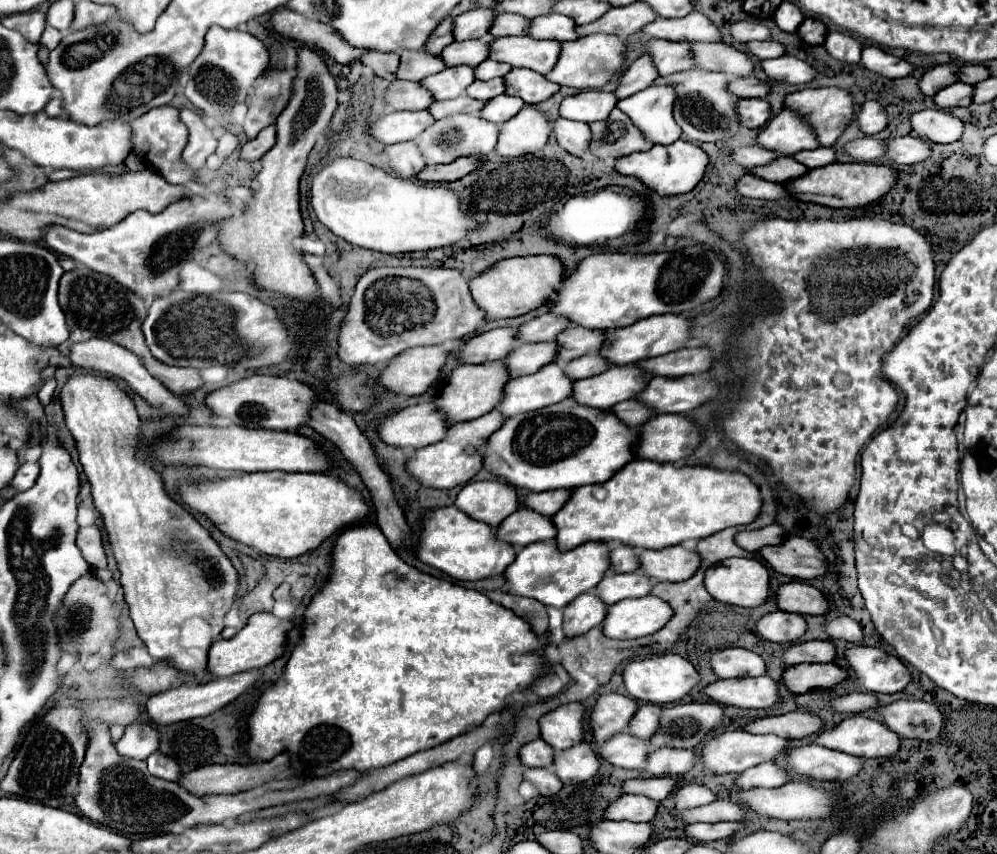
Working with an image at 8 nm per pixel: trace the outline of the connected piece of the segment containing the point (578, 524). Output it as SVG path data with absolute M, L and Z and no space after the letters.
M635 458L609 482L579 486L553 516L561 552L583 542L617 540L631 548L661 550L687 538L705 538L729 526L751 524L761 510L759 488L743 472L705 466L673 466Z

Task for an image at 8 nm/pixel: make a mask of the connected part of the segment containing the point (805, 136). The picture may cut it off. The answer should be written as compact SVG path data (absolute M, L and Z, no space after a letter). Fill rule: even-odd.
M787 108L765 124L765 128L755 138L755 144L765 150L777 152L779 156L793 156L801 150L819 148L813 130L801 120L799 114Z

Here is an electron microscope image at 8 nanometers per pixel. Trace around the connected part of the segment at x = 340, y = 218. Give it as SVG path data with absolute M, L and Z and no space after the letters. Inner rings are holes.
M335 158L313 176L311 206L319 222L335 236L385 254L449 246L477 226L467 218L467 208L455 192L443 186L425 186L417 180L397 178L355 158Z

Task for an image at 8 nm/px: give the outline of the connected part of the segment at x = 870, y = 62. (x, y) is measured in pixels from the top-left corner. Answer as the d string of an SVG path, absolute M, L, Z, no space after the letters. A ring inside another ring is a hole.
M865 46L861 54L861 66L867 70L885 76L885 78L903 78L913 72L913 66L901 58L895 58L887 52L883 52L877 46Z

